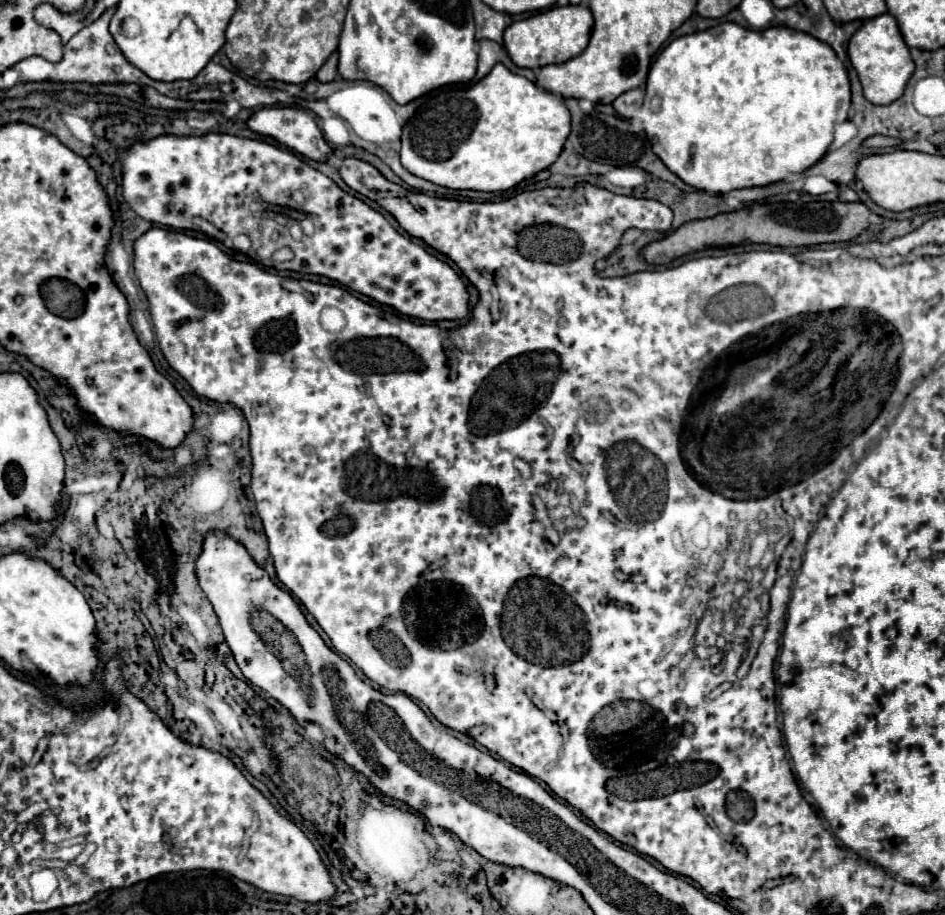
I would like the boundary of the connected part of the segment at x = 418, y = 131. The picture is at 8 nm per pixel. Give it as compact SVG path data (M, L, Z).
M501 63L473 85L447 85L427 93L421 97L413 117L417 119L409 119L403 127L401 163L409 173L449 189L507 191L551 167L571 133L571 115L565 101L533 85L529 79L511 73Z

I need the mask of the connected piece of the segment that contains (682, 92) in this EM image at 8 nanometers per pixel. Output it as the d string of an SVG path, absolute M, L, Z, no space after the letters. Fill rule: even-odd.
M719 23L707 31L673 39L651 65L651 71L647 77L647 95L645 95L643 111L649 111L649 101L653 97L657 97L657 113L649 113L643 119L643 129L647 133L653 153L665 163L669 171L681 177L687 185L707 191L707 193L729 193L735 189L763 187L769 183L783 181L793 173L803 173L805 169L809 169L811 165L823 159L829 145L833 143L835 125L847 121L847 113L851 107L851 87L847 71L843 63L837 59L835 51L827 43L821 43L819 39L813 39L811 35L789 29L789 27L767 27L761 31L753 31L737 23Z

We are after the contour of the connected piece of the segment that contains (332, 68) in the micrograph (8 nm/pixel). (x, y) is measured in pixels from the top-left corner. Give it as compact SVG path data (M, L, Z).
M333 53L333 55L325 61L325 65L317 71L315 79L321 81L321 83L329 83L329 81L333 81L333 79L337 77L337 59L339 59L339 55Z

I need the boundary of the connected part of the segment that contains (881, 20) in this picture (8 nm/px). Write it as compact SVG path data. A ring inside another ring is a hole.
M889 13L867 19L861 25L861 29L851 37L847 55L849 55L855 71L859 73L865 99L871 101L873 105L889 105L889 103L897 101L903 95L905 85L915 71L915 65L909 55L909 47L905 45L903 37L899 33L897 21Z

